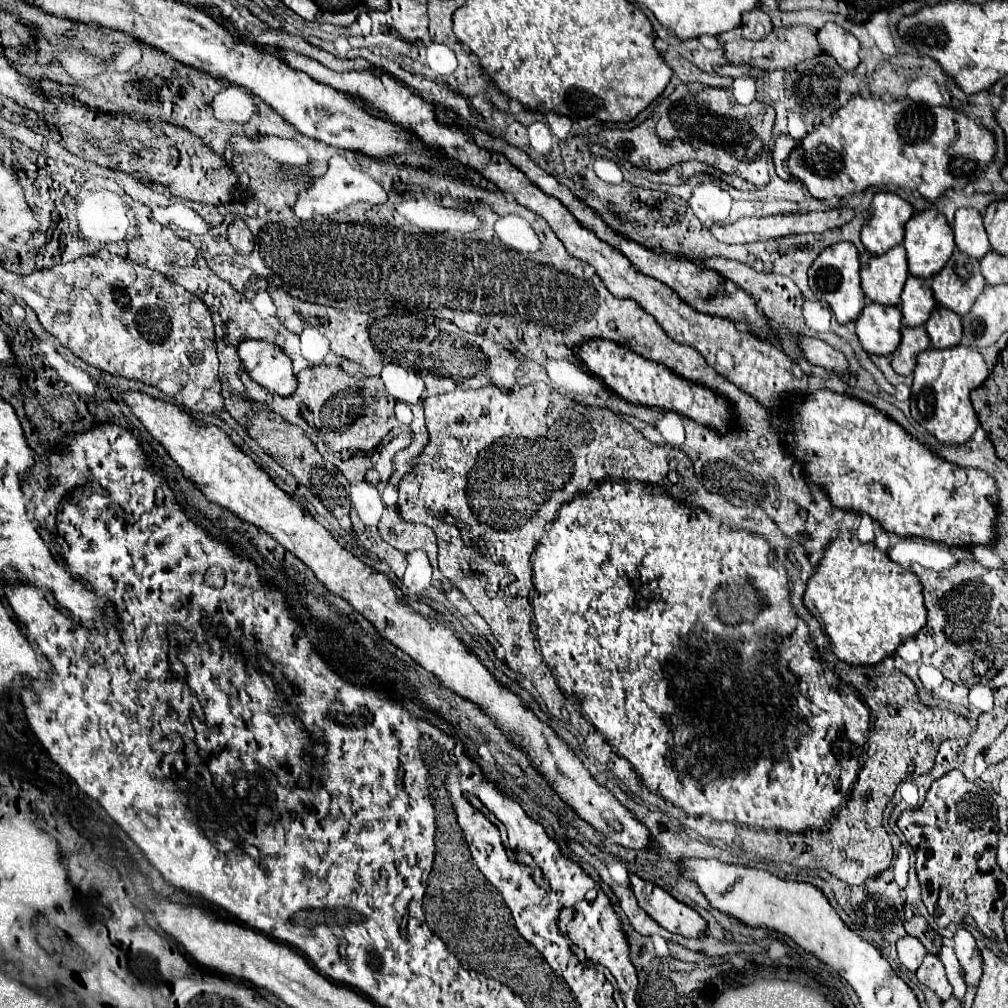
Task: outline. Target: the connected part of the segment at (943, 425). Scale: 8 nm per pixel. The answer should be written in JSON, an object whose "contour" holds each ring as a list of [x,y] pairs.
{"contour":[[[957,345],[951,349],[925,349],[917,357],[917,367],[911,387],[911,415],[919,421],[939,443],[963,445],[979,427],[977,415],[971,407],[969,393],[977,389],[989,371],[981,353],[973,347]]]}

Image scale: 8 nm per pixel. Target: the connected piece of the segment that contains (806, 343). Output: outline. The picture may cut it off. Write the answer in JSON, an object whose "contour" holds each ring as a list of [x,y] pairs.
{"contour":[[[803,337],[799,341],[799,345],[805,351],[807,361],[811,361],[813,365],[819,365],[819,367],[823,367],[827,371],[845,371],[847,369],[847,361],[845,361],[843,353],[833,349],[833,347],[829,347],[823,341]]]}

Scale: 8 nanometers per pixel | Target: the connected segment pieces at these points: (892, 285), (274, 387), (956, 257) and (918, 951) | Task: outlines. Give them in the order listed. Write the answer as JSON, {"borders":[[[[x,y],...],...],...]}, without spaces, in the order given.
{"borders":[[[[897,245],[883,255],[871,257],[871,261],[861,267],[861,289],[865,297],[875,303],[899,305],[907,277],[907,255],[903,245]]],[[[259,339],[241,341],[237,355],[243,371],[267,391],[275,395],[291,395],[295,391],[297,381],[291,369],[291,359],[279,345]]],[[[955,249],[947,265],[933,277],[931,289],[937,303],[953,309],[961,317],[967,315],[979,293],[983,293],[985,289],[979,261]]],[[[905,935],[903,939],[897,941],[897,953],[899,953],[901,965],[905,965],[909,971],[917,971],[927,951],[919,943],[919,939],[915,939],[911,935]]]]}

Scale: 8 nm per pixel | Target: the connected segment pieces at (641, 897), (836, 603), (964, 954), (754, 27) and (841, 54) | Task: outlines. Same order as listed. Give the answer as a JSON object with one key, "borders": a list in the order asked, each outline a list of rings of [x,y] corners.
{"borders":[[[[629,875],[629,879],[639,907],[643,907],[649,917],[657,921],[663,929],[689,939],[699,939],[701,935],[705,935],[707,923],[697,911],[679,903],[651,881],[643,881],[637,875]]],[[[841,529],[837,539],[829,543],[823,559],[815,567],[813,577],[807,581],[805,607],[823,625],[831,639],[833,653],[853,665],[875,665],[895,653],[895,649],[907,639],[915,637],[927,623],[927,611],[923,605],[921,583],[915,573],[893,563],[887,553],[881,553],[873,543],[861,543],[855,533]]],[[[959,929],[953,937],[953,949],[965,971],[967,985],[977,987],[981,981],[981,973],[983,973],[983,959],[981,959],[981,951],[975,945],[973,935],[967,929]]],[[[755,7],[753,11],[743,13],[743,21],[741,21],[741,35],[743,35],[745,39],[759,41],[759,39],[763,39],[771,29],[773,29],[773,25],[771,25],[769,15],[767,15],[765,11],[761,11],[759,7]]],[[[827,23],[825,27],[821,27],[817,31],[817,41],[819,47],[829,53],[831,57],[835,57],[835,61],[845,69],[845,71],[853,71],[859,65],[859,41],[847,33],[845,29],[841,29],[835,23]]]]}

